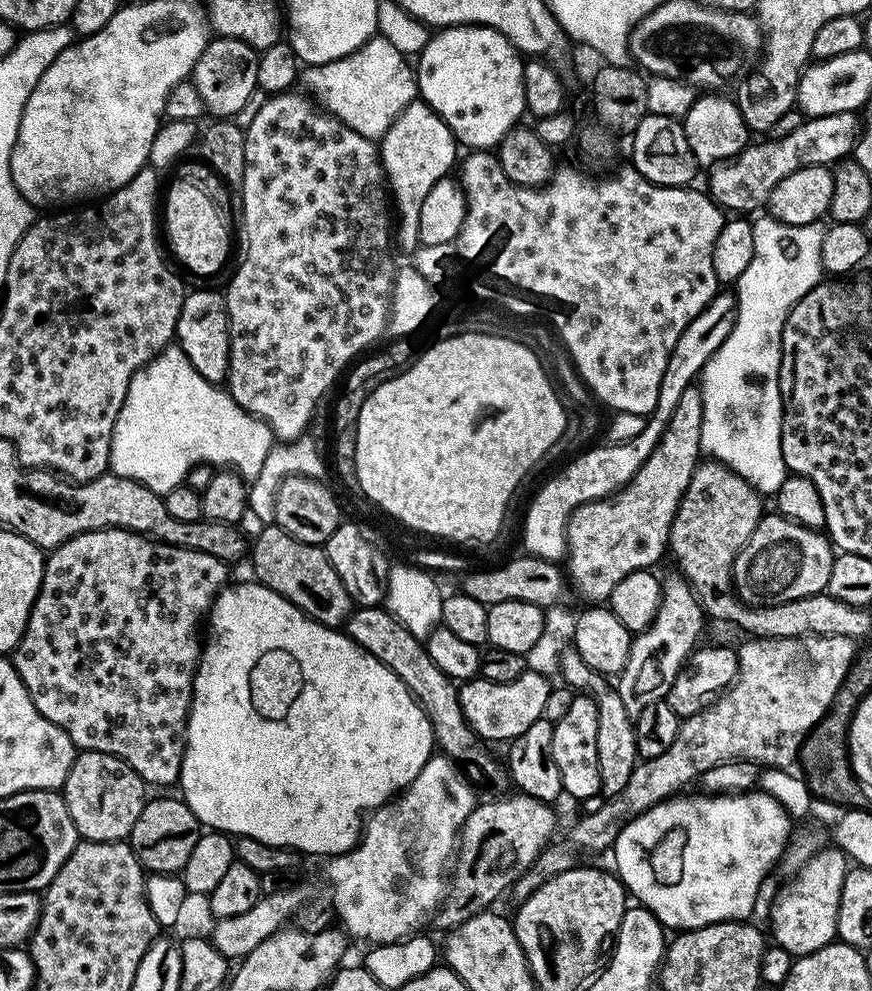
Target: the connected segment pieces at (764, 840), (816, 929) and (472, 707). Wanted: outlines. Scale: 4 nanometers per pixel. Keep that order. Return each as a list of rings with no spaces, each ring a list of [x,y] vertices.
[[[749,790],[735,794],[699,794],[700,796],[688,796],[689,794],[677,794],[671,796],[669,800],[658,802],[650,810],[634,817],[626,827],[621,830],[614,845],[616,852],[616,864],[621,884],[630,893],[633,901],[639,902],[643,907],[651,910],[657,920],[668,930],[687,930],[690,928],[705,928],[707,924],[718,924],[722,920],[744,920],[746,914],[752,908],[752,900],[760,896],[759,888],[763,886],[764,879],[768,876],[768,871],[775,864],[781,863],[784,850],[788,846],[788,841],[793,835],[793,817],[789,816],[787,810],[780,805],[773,796],[769,796],[763,790]]]
[[[821,847],[813,854],[772,900],[772,936],[782,951],[789,952],[789,957],[814,954],[814,950],[822,950],[837,939],[838,906],[842,902],[842,886],[850,871],[850,861],[841,848],[831,847]]]
[[[525,670],[514,682],[492,684],[489,680],[477,678],[465,680],[459,685],[462,714],[468,725],[475,730],[481,741],[504,740],[510,742],[522,730],[527,730],[535,720],[545,715],[544,707],[552,696],[548,680],[540,672]]]

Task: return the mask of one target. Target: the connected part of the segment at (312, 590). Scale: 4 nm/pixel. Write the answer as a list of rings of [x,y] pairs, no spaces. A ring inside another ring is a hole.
[[[273,522],[260,528],[256,541],[250,544],[250,560],[252,556],[252,572],[259,583],[270,590],[282,594],[294,606],[298,606],[310,618],[328,628],[339,629],[347,621],[354,607],[350,594],[346,594],[346,586],[342,586],[342,578],[330,566],[330,558],[319,544],[307,544],[294,538],[285,528]]]

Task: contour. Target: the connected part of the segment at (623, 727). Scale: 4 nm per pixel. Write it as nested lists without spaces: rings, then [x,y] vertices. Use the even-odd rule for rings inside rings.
[[[568,646],[568,649],[560,656],[560,672],[570,687],[576,688],[577,693],[593,697],[598,706],[598,778],[600,779],[600,790],[605,797],[616,796],[630,782],[630,774],[634,774],[638,763],[638,746],[636,745],[636,722],[626,710],[620,695],[614,691],[609,677],[600,672],[595,672],[586,662],[582,662],[582,654],[578,654],[575,647]]]

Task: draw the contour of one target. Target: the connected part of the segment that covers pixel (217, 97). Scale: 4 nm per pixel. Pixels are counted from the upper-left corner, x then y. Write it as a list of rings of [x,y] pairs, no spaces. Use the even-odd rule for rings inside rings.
[[[222,36],[209,39],[202,50],[198,62],[192,68],[190,77],[194,86],[198,86],[198,94],[202,94],[205,109],[213,112],[216,118],[236,118],[240,111],[252,100],[252,95],[258,92],[258,52],[246,42],[238,38]]]

